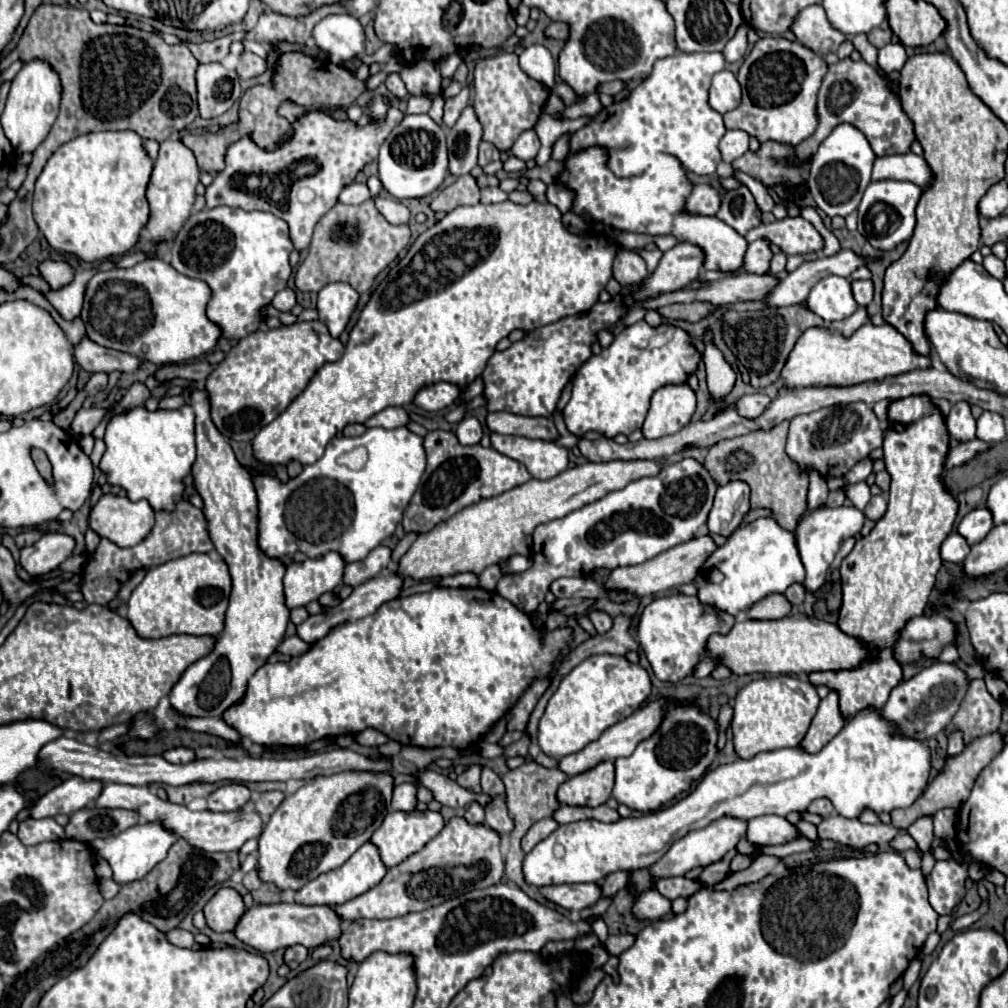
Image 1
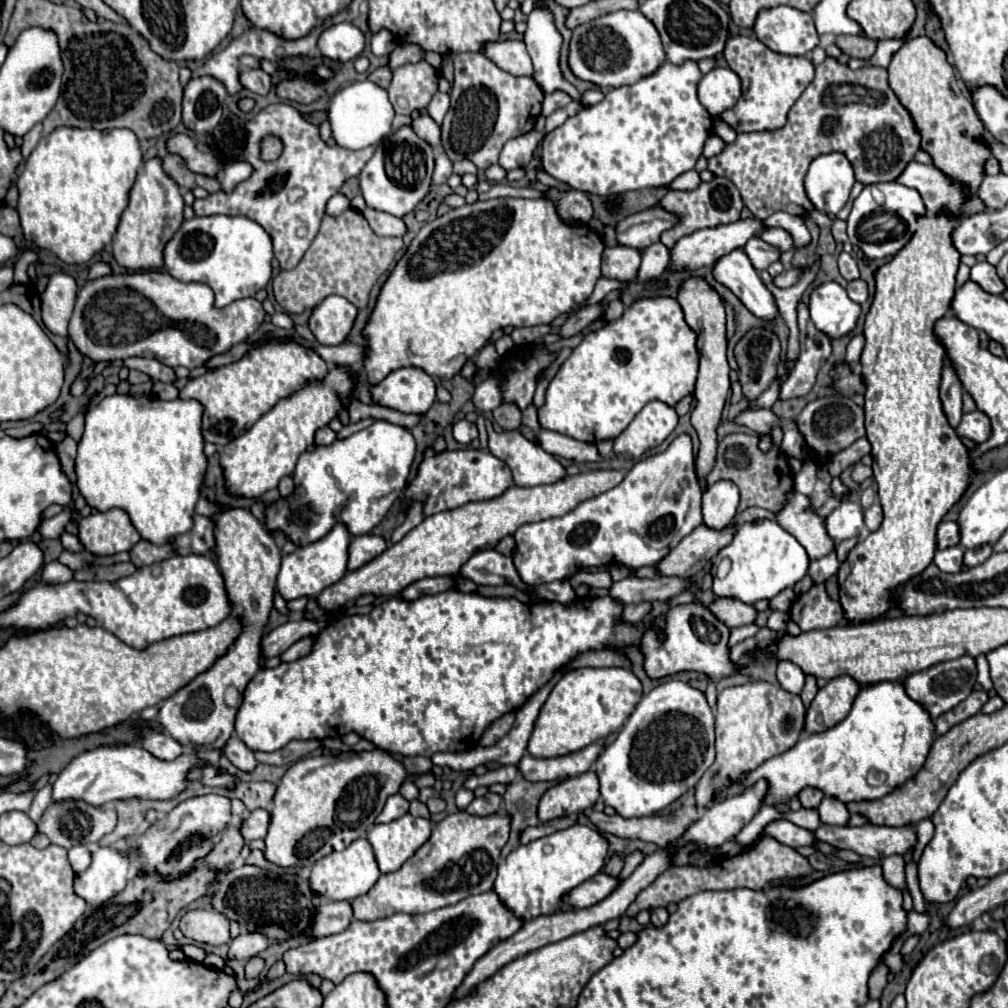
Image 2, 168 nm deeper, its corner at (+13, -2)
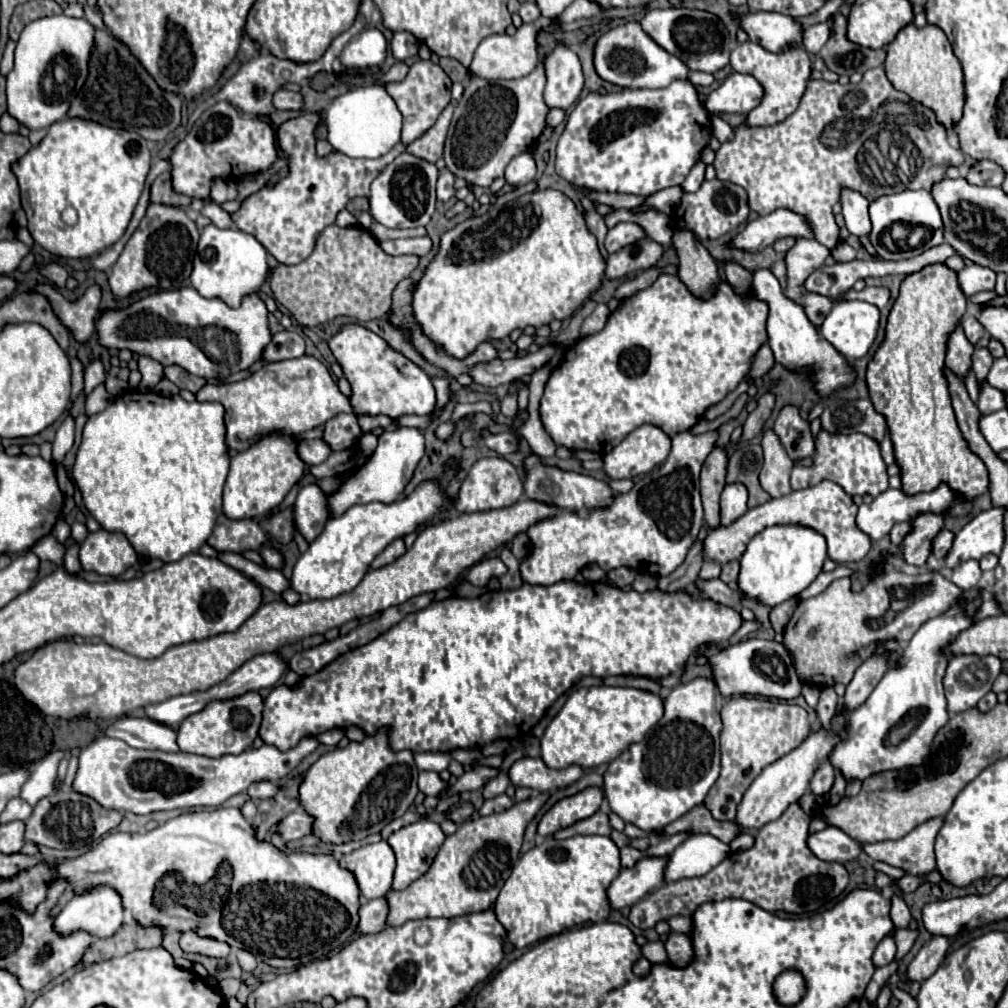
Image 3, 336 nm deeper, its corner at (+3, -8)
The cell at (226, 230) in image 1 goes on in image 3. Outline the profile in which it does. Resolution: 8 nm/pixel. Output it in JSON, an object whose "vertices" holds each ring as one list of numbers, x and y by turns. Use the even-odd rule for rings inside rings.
{"vertices":[[209,224,201,232,191,272,191,286,201,296,205,298,217,296,225,300,231,308,239,308,241,300,249,294,259,292,267,278,269,278,267,250,255,236,233,228,217,228,213,224]]}

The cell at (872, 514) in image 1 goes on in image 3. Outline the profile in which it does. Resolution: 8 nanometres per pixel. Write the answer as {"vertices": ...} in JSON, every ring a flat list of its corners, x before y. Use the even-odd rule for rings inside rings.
{"vertices":[[899,522,899,524,895,524,895,526,891,528,889,538,891,538,893,544,901,544,901,538,903,538,907,532,909,532,909,524,907,524,907,522]]}

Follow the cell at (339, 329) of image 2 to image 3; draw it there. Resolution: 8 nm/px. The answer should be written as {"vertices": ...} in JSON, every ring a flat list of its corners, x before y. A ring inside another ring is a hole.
{"vertices":[[343,324,341,330,329,340,329,348,341,364,351,388,351,404,357,414,387,414,391,418,403,414,427,416,435,408,435,388,431,378,411,360,387,346,375,332,361,324]]}

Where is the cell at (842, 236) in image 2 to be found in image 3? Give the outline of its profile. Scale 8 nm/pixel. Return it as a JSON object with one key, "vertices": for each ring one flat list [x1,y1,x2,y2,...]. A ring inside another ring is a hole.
{"vertices":[[885,66,867,70,859,84,839,84,827,80,811,80,797,112,793,112,785,122,767,128,749,128,745,124,735,128,735,138,721,144,715,152,715,170,719,180,743,186,749,194,749,206,759,216,787,208,799,216,805,216,819,244,829,250,839,242,840,228,835,222,833,204,839,200,839,188,849,186,861,192,867,200,875,200,883,194,893,194,901,190,929,190,933,182,945,178,947,166,965,164,965,156,955,148,951,134,933,118,933,112,919,102,911,100,907,94,893,88,885,74],[911,144,911,178,893,178,899,170,901,146]]}

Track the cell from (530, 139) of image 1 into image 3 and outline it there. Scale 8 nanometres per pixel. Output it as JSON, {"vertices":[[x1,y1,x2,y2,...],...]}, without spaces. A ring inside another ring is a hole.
{"vertices":[[531,148,531,150,527,150,527,152,517,154,517,156,509,162,509,166,507,166,507,170,505,170,505,180,507,180,509,184,523,186,523,184,527,184,527,182,531,182,531,180,535,178,537,168,535,168,533,154,535,154,535,150]]}

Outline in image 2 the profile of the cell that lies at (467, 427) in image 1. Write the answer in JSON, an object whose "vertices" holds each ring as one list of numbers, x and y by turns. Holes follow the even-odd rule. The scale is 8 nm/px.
{"vertices":[[459,420,455,426,453,426,453,434,455,434,455,440,461,442,461,444,471,444,471,440,477,436,477,426,469,420]]}

